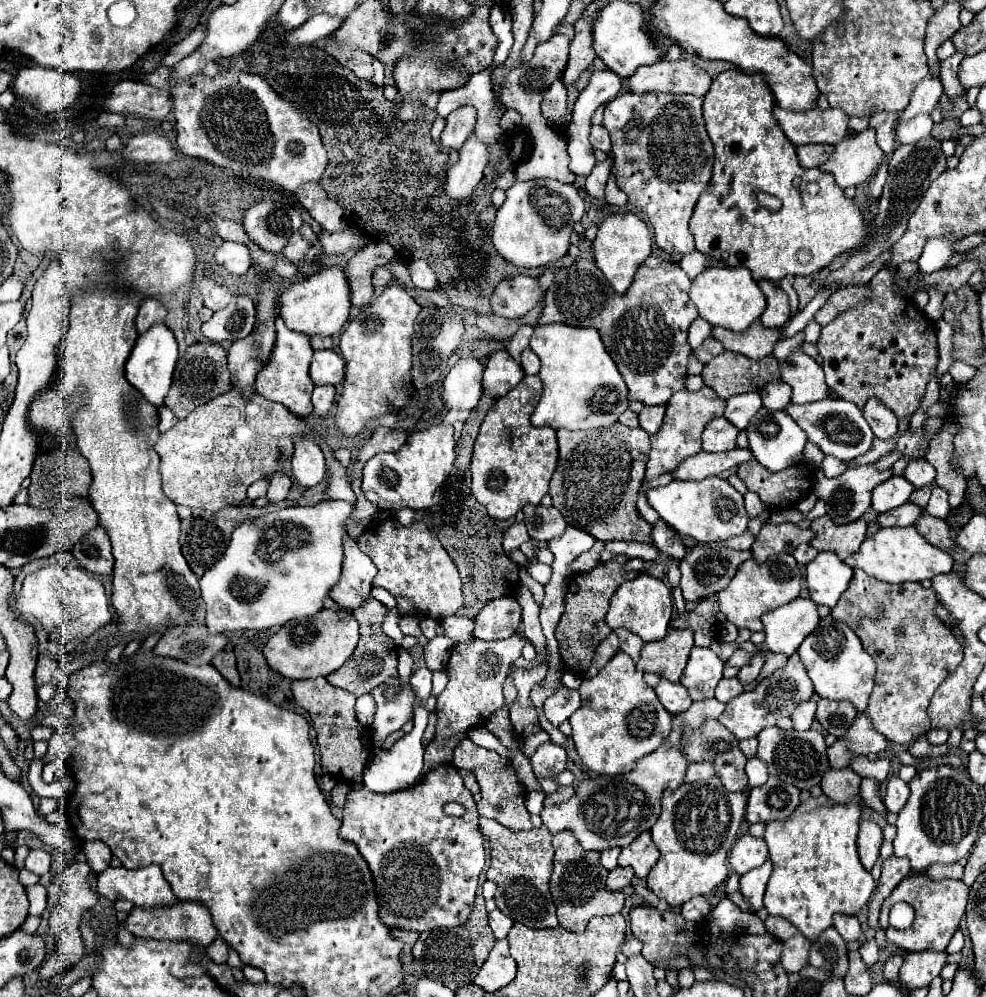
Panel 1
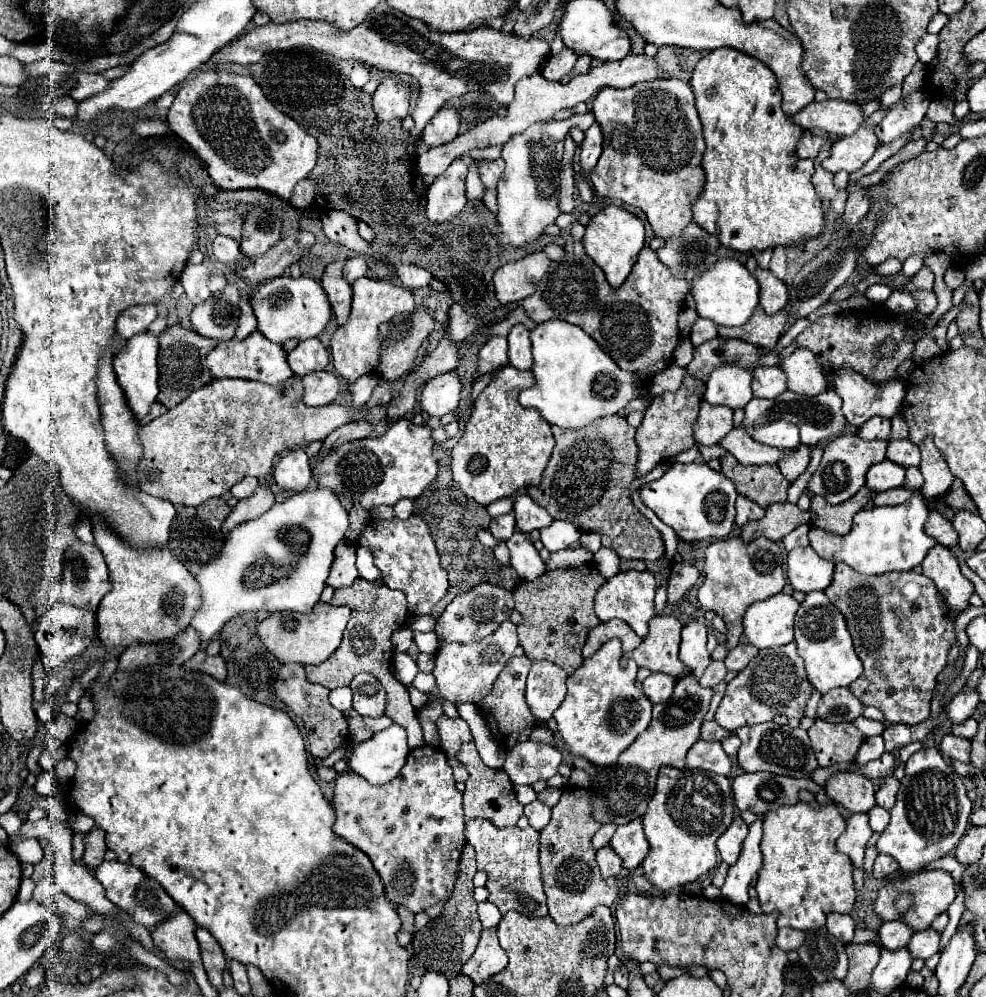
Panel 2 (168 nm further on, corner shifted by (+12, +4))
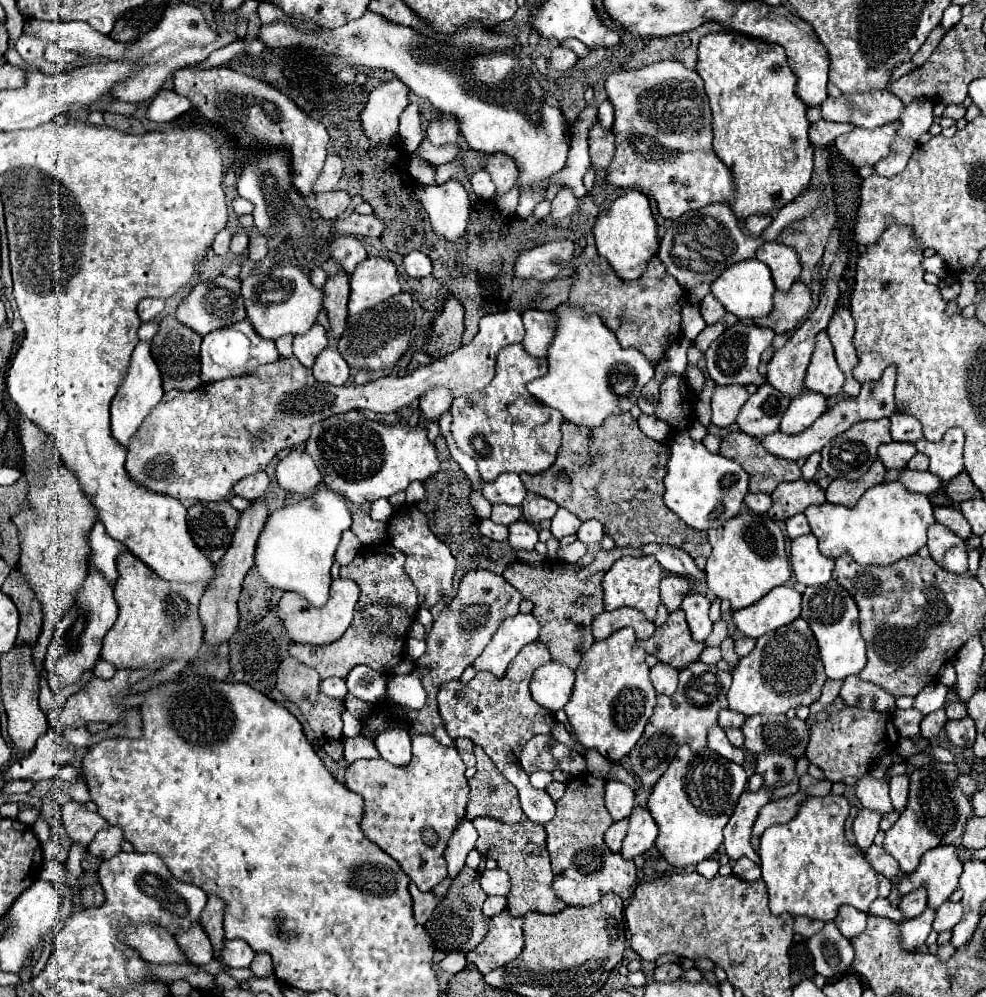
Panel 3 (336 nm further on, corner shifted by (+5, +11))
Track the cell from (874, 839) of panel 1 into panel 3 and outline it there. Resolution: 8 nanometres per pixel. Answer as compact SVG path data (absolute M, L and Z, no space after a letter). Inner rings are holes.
M861 808L853 820L853 834L857 840L857 846L861 850L867 850L873 844L875 834L879 832L879 820L881 814L877 810L869 810L869 808Z

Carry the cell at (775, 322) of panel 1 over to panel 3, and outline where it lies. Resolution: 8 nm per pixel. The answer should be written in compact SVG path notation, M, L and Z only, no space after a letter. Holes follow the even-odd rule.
M765 242L757 248L755 258L771 268L775 288L781 292L787 292L793 286L793 282L799 278L799 272L801 272L799 256L795 254L793 248L785 244Z

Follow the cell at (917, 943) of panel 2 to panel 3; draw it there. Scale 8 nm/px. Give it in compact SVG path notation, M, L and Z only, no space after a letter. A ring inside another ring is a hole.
M943 902L943 906L937 910L935 920L933 920L933 930L937 934L941 932L949 932L953 930L953 926L961 920L963 916L963 908L961 904L953 904L953 902Z

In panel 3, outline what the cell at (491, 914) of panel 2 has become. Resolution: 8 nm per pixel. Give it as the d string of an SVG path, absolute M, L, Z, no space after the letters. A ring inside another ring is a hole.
M487 896L487 900L483 902L483 914L489 916L489 918L497 916L505 910L505 906L507 906L505 896Z

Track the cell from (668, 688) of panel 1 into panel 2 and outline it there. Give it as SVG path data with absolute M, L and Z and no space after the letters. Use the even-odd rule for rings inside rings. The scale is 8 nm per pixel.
M652 673L650 677L644 679L642 687L646 691L646 697L652 703L662 703L666 699L670 699L672 691L674 691L674 677L666 675L666 673Z

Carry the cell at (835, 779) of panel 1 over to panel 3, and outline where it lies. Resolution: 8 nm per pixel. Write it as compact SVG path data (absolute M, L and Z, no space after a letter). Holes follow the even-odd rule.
M863 774L855 782L855 794L857 794L859 802L865 808L877 810L881 814L893 810L891 800L889 800L889 784L887 784L887 780L877 780L877 778L869 776L869 774Z

